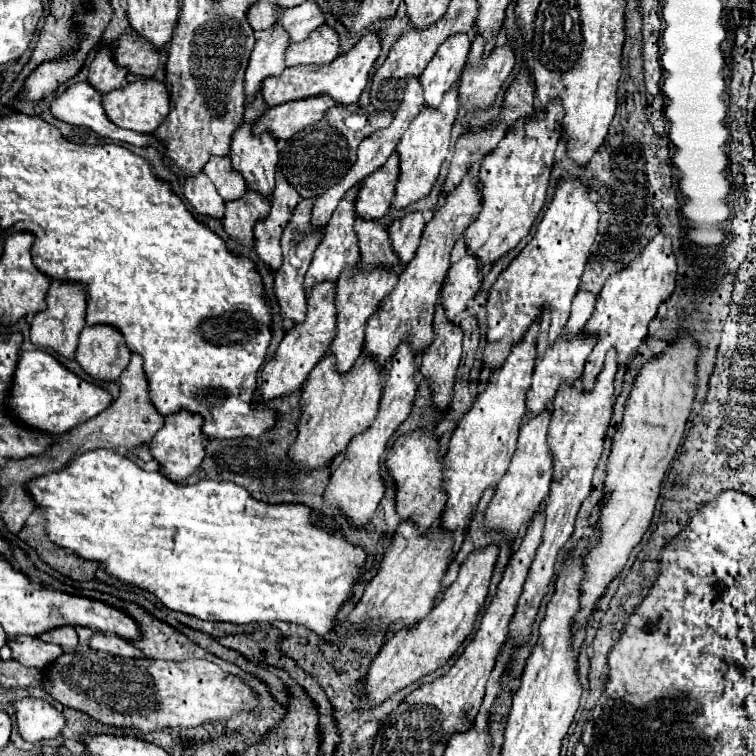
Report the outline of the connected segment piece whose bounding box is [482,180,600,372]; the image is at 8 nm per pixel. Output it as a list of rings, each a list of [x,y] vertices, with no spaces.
[[[560,180],[554,200],[548,206],[542,222],[538,224],[534,238],[512,260],[512,264],[498,276],[498,280],[490,288],[486,302],[488,328],[486,328],[486,348],[484,348],[482,368],[488,368],[490,372],[498,370],[508,358],[510,348],[522,342],[532,322],[536,322],[546,308],[552,314],[548,344],[552,346],[556,342],[570,316],[570,304],[578,292],[580,276],[588,262],[590,246],[596,238],[598,218],[600,212],[598,206],[592,202],[588,184],[578,180],[572,182]]]

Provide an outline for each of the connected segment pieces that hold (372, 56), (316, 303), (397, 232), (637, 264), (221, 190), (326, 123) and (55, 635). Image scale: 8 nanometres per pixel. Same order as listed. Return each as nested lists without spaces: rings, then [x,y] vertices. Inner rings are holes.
[[[368,32],[366,36],[362,36],[362,40],[348,52],[338,56],[332,64],[324,64],[324,66],[294,66],[294,68],[286,68],[278,78],[272,80],[264,80],[262,84],[262,100],[268,108],[278,106],[278,104],[286,104],[292,100],[304,100],[304,98],[312,98],[318,94],[330,96],[336,104],[340,106],[352,106],[358,102],[362,90],[368,84],[368,74],[372,70],[372,64],[376,62],[380,54],[380,38],[374,32]]]
[[[318,284],[312,288],[308,296],[308,312],[306,320],[296,328],[288,330],[284,340],[280,342],[272,360],[268,360],[262,368],[262,386],[258,392],[258,402],[268,402],[286,394],[292,394],[302,388],[310,370],[326,356],[332,336],[336,332],[336,308],[334,308],[334,284]]]
[[[412,212],[388,228],[390,246],[402,264],[408,264],[418,248],[426,220],[422,212]]]
[[[656,236],[644,252],[628,266],[624,272],[610,276],[598,294],[596,310],[592,312],[590,320],[584,326],[586,336],[596,336],[596,346],[586,360],[584,374],[582,374],[582,388],[590,392],[596,376],[604,368],[604,356],[610,348],[616,348],[618,366],[628,366],[636,354],[640,344],[646,340],[648,324],[656,316],[658,306],[670,298],[674,292],[674,278],[676,278],[676,258],[672,254],[672,240],[670,236]]]
[[[212,156],[212,160],[204,166],[204,174],[212,180],[212,184],[216,186],[218,194],[226,200],[240,200],[246,192],[246,184],[244,178],[238,172],[232,172],[232,164],[230,158],[220,158],[220,156]]]
[[[332,106],[318,124],[310,124],[290,140],[278,142],[280,172],[296,188],[300,198],[318,198],[328,188],[338,184],[348,172],[348,168],[352,168],[352,164],[356,162],[358,144],[364,138],[372,136],[374,132],[386,128],[390,122],[392,112],[388,110],[382,114],[368,114],[354,106],[352,108]]]
[[[58,626],[58,628],[52,628],[44,634],[40,634],[42,640],[46,642],[54,642],[54,644],[60,644],[60,646],[66,646],[66,648],[76,648],[78,646],[78,634],[72,626]]]

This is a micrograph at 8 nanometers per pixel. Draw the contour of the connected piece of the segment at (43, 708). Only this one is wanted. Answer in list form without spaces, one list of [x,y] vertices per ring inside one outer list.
[[[22,698],[22,700],[14,700],[12,708],[16,712],[18,734],[26,742],[56,738],[66,724],[64,716],[44,700]]]

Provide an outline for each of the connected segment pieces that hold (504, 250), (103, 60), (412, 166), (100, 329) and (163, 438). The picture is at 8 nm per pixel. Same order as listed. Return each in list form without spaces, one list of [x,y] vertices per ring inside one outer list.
[[[548,104],[546,112],[536,112],[530,120],[518,120],[498,148],[482,160],[478,174],[482,210],[476,222],[472,222],[464,232],[464,244],[478,260],[478,268],[496,264],[502,256],[514,250],[522,238],[528,236],[538,212],[544,206],[552,158],[560,140],[562,118],[562,106]]]
[[[108,46],[98,50],[96,58],[88,68],[88,84],[102,94],[122,88],[126,84],[126,76],[128,72],[120,72],[120,68],[112,64],[112,58],[108,56]]]
[[[452,88],[452,92],[444,94],[444,100],[440,104],[440,108],[430,110],[424,108],[408,126],[408,130],[404,132],[396,154],[400,158],[400,176],[396,182],[396,194],[392,198],[390,208],[392,210],[402,210],[422,198],[426,198],[438,178],[440,166],[448,156],[448,146],[450,146],[450,132],[454,126],[454,120],[458,116],[458,96],[456,96],[456,88]]]
[[[86,326],[80,332],[76,362],[94,380],[116,382],[130,362],[124,336],[112,326]]]
[[[176,412],[176,414],[166,418],[162,430],[158,430],[158,434],[152,438],[150,454],[160,464],[160,470],[164,472],[164,476],[168,476],[168,480],[182,482],[204,460],[204,444],[202,444],[204,434],[200,432],[200,424],[202,422],[204,420],[200,420],[198,416],[192,416],[188,412]]]

